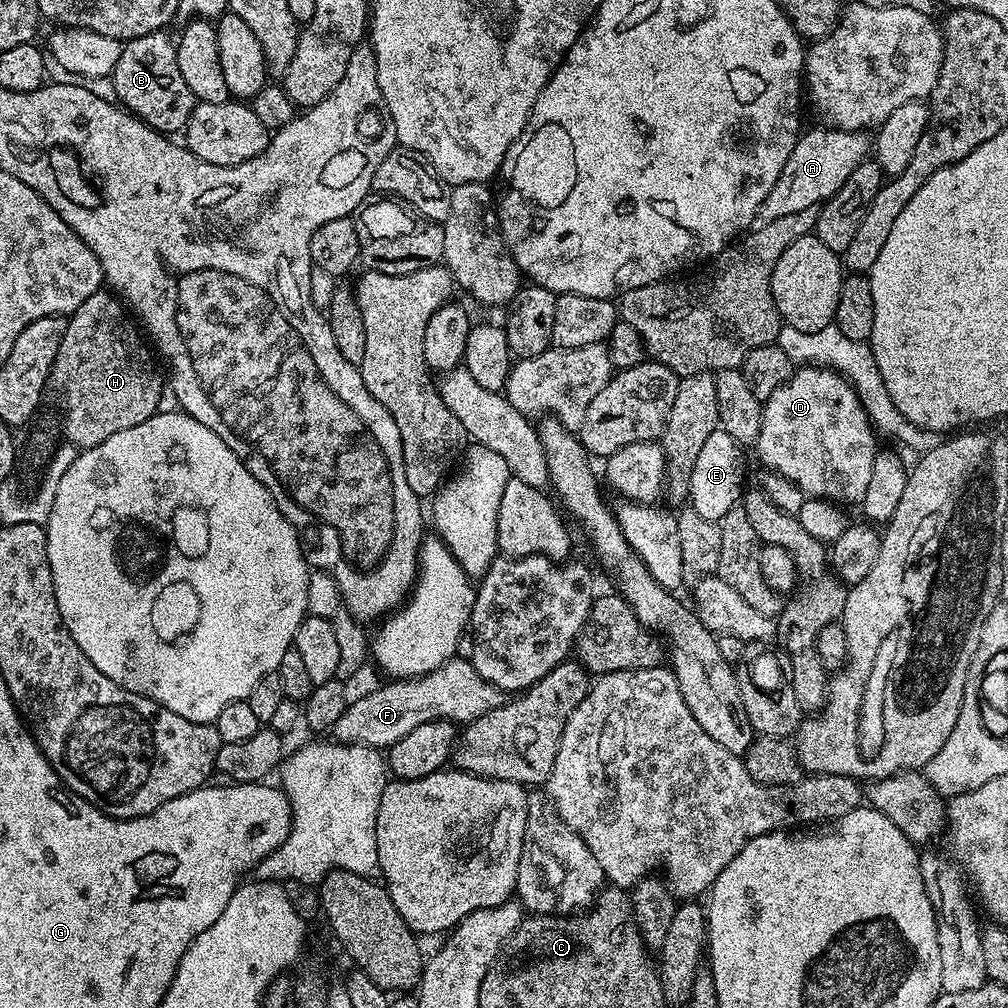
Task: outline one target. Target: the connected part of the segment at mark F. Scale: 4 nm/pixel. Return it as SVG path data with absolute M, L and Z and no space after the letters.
M460 659L447 660L425 676L381 683L366 698L349 704L342 718L334 722L331 739L341 744L365 744L371 748L387 750L391 744L398 742L398 738L406 738L410 730L422 726L422 722L450 720L457 726L463 726L502 706L506 699L505 693L498 686L482 679L474 670L471 659Z

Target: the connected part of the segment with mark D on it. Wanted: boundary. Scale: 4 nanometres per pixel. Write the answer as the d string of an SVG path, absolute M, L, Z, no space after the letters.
M800 366L792 377L774 394L763 401L760 410L760 428L756 432L754 451L763 467L769 472L782 474L794 486L804 492L805 497L852 504L863 501L866 485L870 483L870 470L878 451L878 432L868 419L858 392L844 375L833 368L823 366Z

